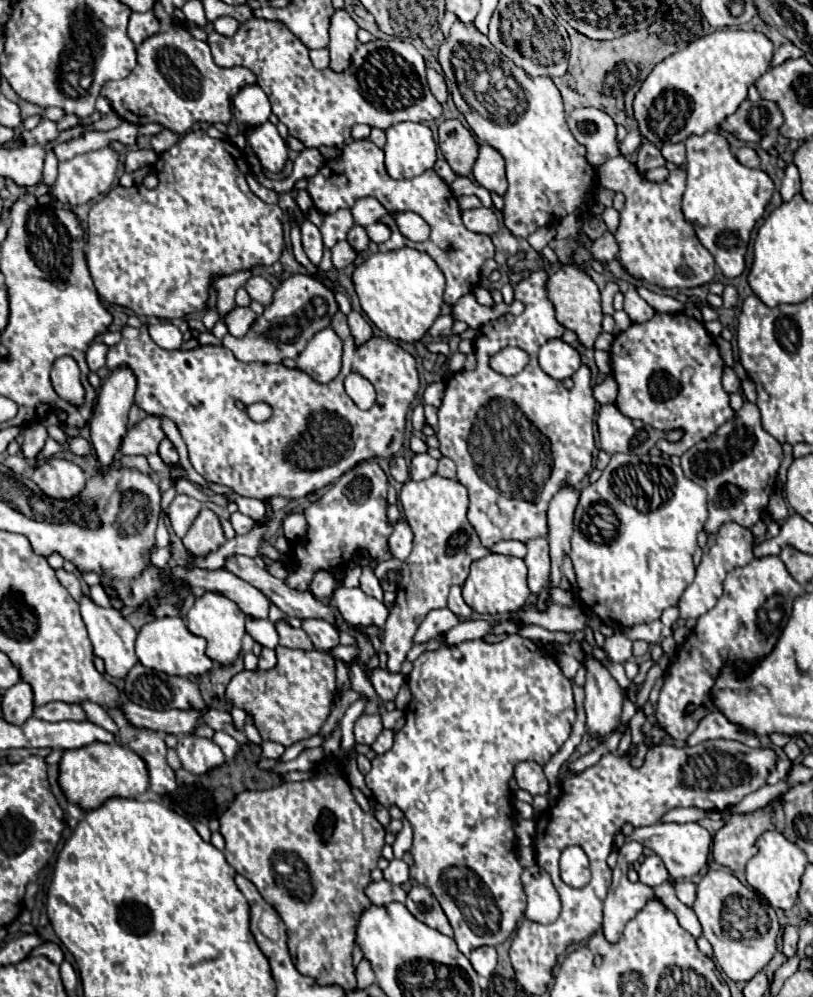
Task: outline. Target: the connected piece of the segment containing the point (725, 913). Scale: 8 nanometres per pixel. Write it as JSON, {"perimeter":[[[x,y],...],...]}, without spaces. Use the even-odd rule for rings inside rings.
{"perimeter":[[[709,871],[697,885],[697,901],[693,905],[693,911],[697,913],[701,921],[705,939],[713,945],[713,951],[715,951],[713,961],[725,971],[729,979],[749,981],[773,959],[777,951],[775,945],[777,945],[781,927],[775,927],[775,931],[769,931],[771,921],[767,919],[767,911],[759,907],[757,893],[753,889],[747,889],[733,873]],[[729,895],[741,895],[741,897],[729,897]],[[723,903],[725,903],[725,909],[723,909]],[[723,929],[725,933],[729,933],[729,937],[725,937]]]}

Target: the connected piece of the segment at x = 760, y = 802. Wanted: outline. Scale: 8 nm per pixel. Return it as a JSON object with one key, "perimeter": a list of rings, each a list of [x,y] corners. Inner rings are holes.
{"perimeter":[[[779,781],[777,785],[765,785],[759,791],[747,795],[737,807],[726,809],[723,812],[723,818],[727,821],[731,813],[751,813],[751,811],[755,811],[759,807],[765,807],[773,797],[777,797],[779,793],[785,793],[787,789],[789,789],[787,781]]]}

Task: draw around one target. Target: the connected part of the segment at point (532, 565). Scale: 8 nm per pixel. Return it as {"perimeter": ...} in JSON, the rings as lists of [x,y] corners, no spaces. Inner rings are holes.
{"perimeter":[[[539,537],[533,541],[527,541],[527,557],[525,563],[529,567],[529,589],[533,595],[541,593],[541,589],[549,581],[549,545],[547,539]]]}

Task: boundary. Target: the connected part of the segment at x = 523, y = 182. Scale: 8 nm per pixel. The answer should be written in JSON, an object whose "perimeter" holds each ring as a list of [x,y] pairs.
{"perimeter":[[[503,59],[503,65],[509,67],[511,77],[515,79],[521,93],[513,95],[513,97],[499,97],[499,99],[477,97],[477,109],[471,109],[471,105],[465,101],[463,93],[457,89],[453,69],[447,65],[443,65],[443,67],[447,71],[447,79],[451,81],[449,85],[451,85],[451,95],[455,99],[455,105],[463,111],[473,133],[479,137],[479,141],[497,149],[505,159],[507,181],[509,181],[509,187],[503,195],[503,201],[505,201],[503,223],[505,223],[505,227],[515,237],[529,237],[535,229],[545,227],[545,225],[553,225],[559,219],[567,217],[569,213],[575,213],[581,207],[583,197],[591,195],[591,189],[595,185],[595,171],[593,171],[593,165],[587,161],[585,147],[579,145],[575,141],[575,137],[569,133],[569,127],[565,123],[565,113],[563,113],[563,101],[561,101],[561,95],[559,95],[555,83],[549,77],[529,77],[523,69],[517,69],[507,59]]]}

